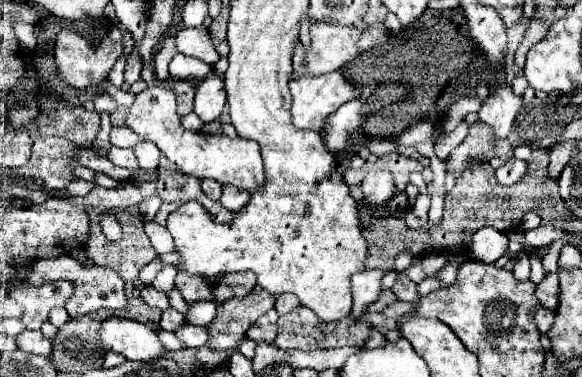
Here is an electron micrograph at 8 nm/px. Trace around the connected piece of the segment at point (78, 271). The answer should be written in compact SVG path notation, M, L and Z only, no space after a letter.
M59 256L49 259L37 259L31 271L25 280L33 286L41 286L43 282L53 282L53 280L69 280L73 282L73 298L69 298L67 302L67 312L71 318L81 316L81 314L89 314L101 308L109 308L109 310L125 310L129 306L129 298L125 298L123 292L123 280L117 276L117 272L113 272L111 268L101 268L97 265L83 265L72 256Z

